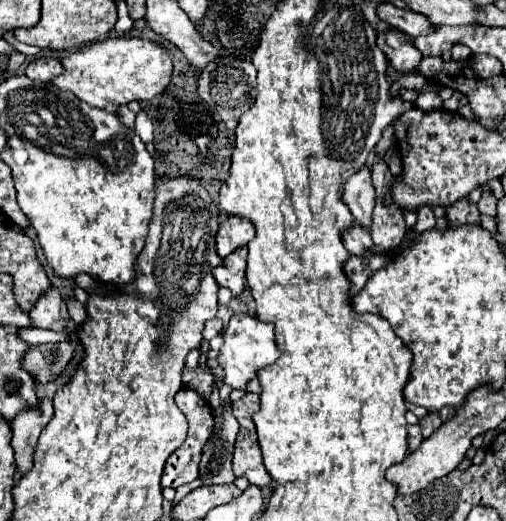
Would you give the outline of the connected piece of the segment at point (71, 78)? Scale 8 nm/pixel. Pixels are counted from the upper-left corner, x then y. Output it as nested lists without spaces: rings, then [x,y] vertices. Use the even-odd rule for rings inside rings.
[[[111,37],[107,41],[93,41],[93,45],[83,45],[81,49],[63,57],[61,65],[63,65],[63,73],[51,81],[55,87],[59,87],[61,91],[73,93],[77,99],[81,99],[93,107],[101,107],[101,109],[109,109],[109,111],[117,109],[121,105],[127,105],[129,101],[147,101],[147,99],[155,97],[169,85],[171,71],[173,71],[171,55],[165,49],[161,49],[159,45],[155,45],[147,39],[139,39],[139,37]]]

